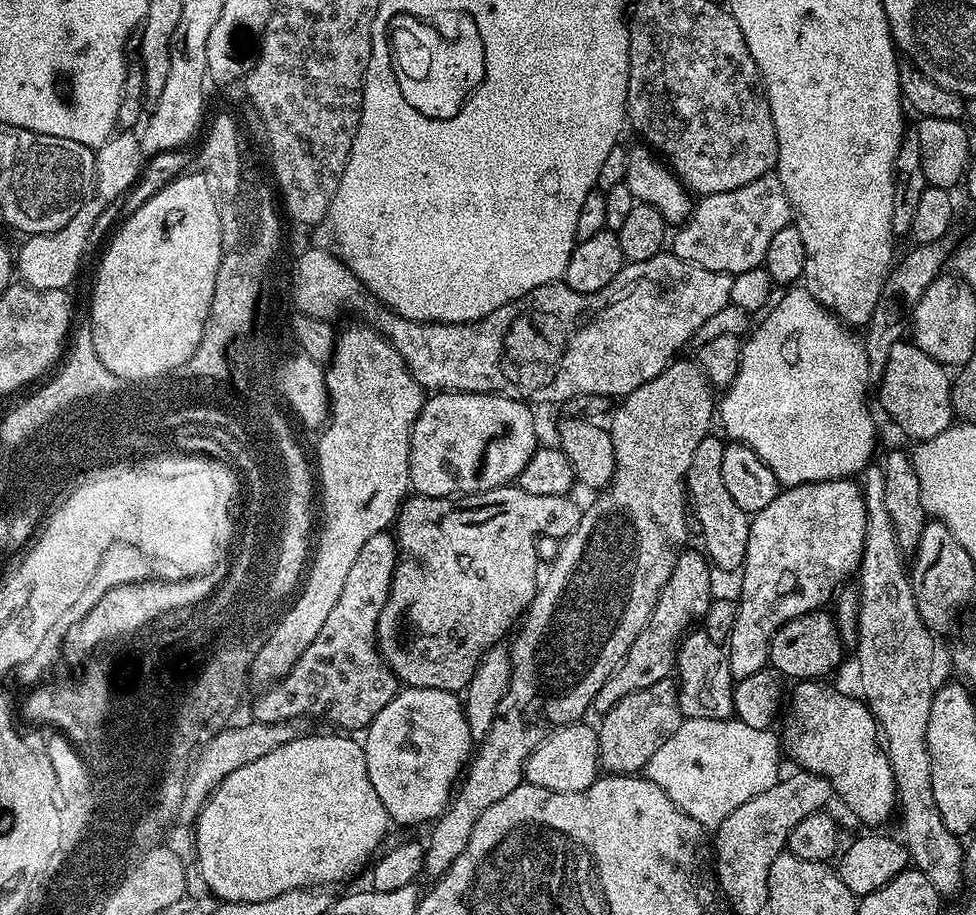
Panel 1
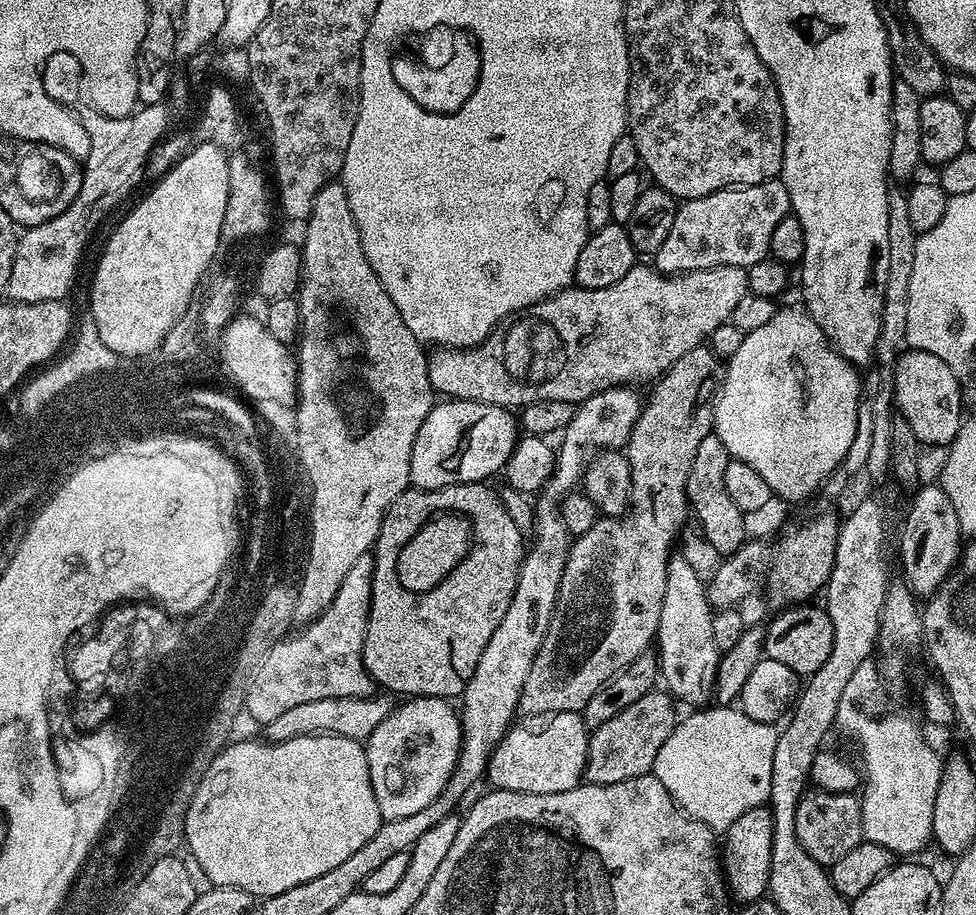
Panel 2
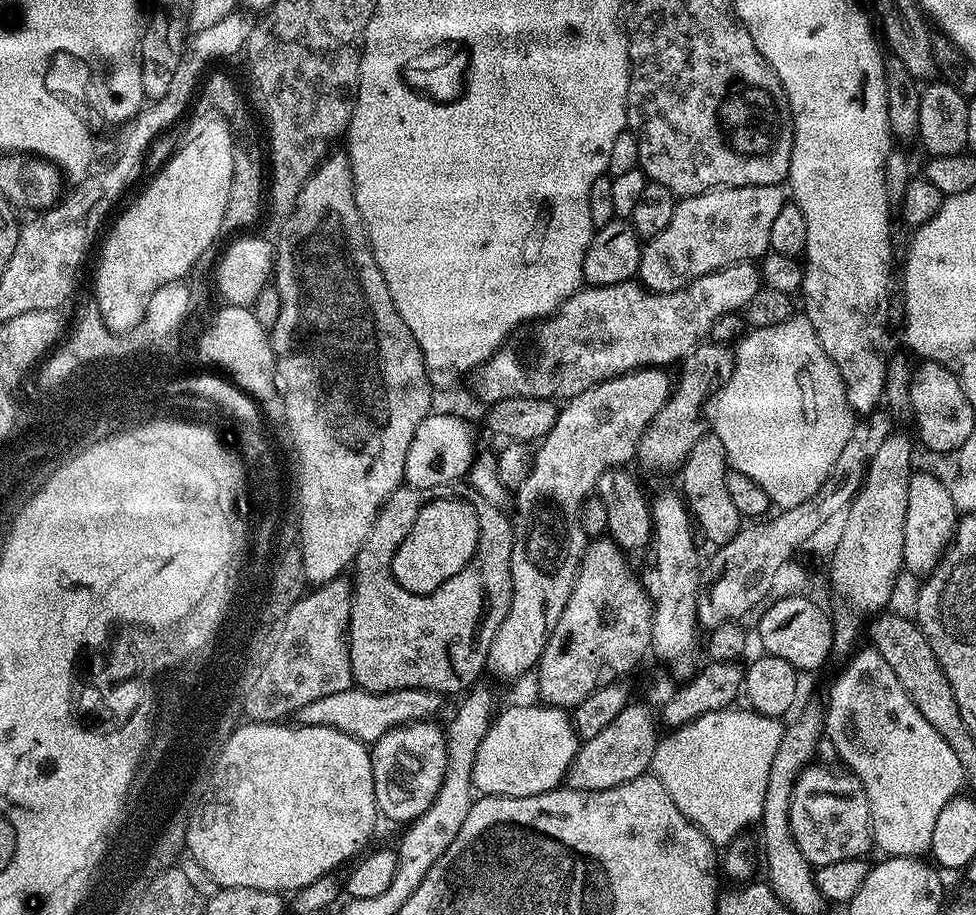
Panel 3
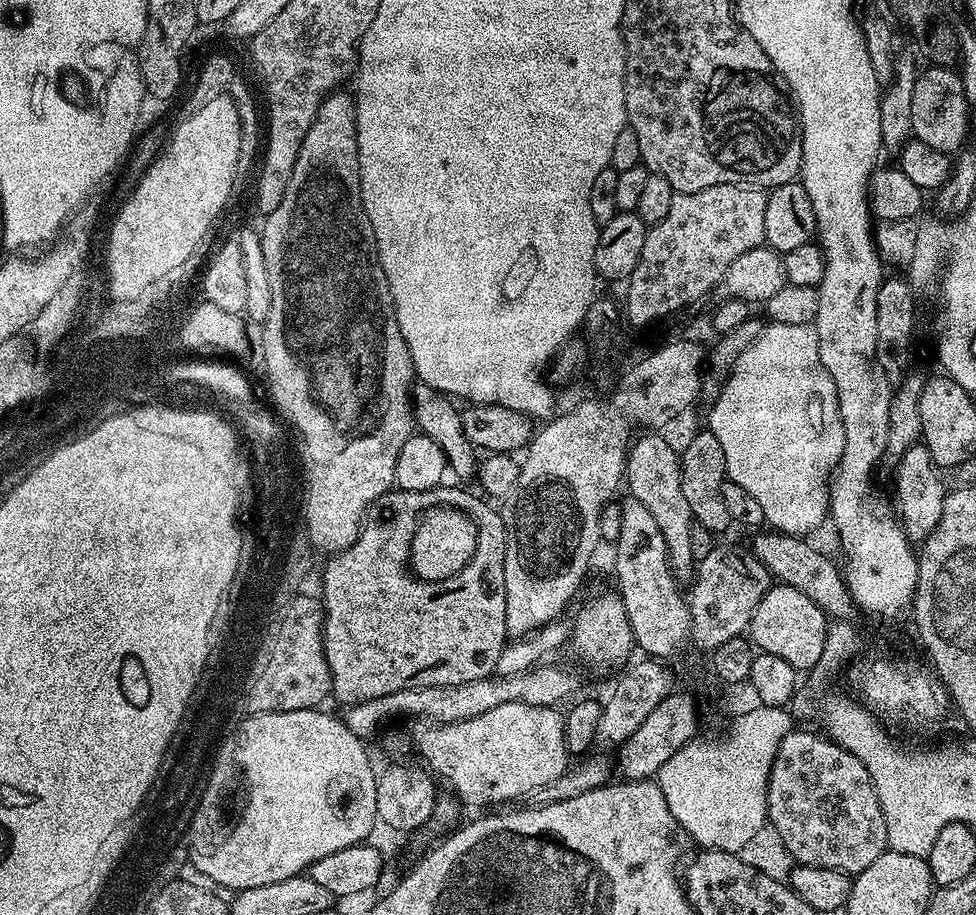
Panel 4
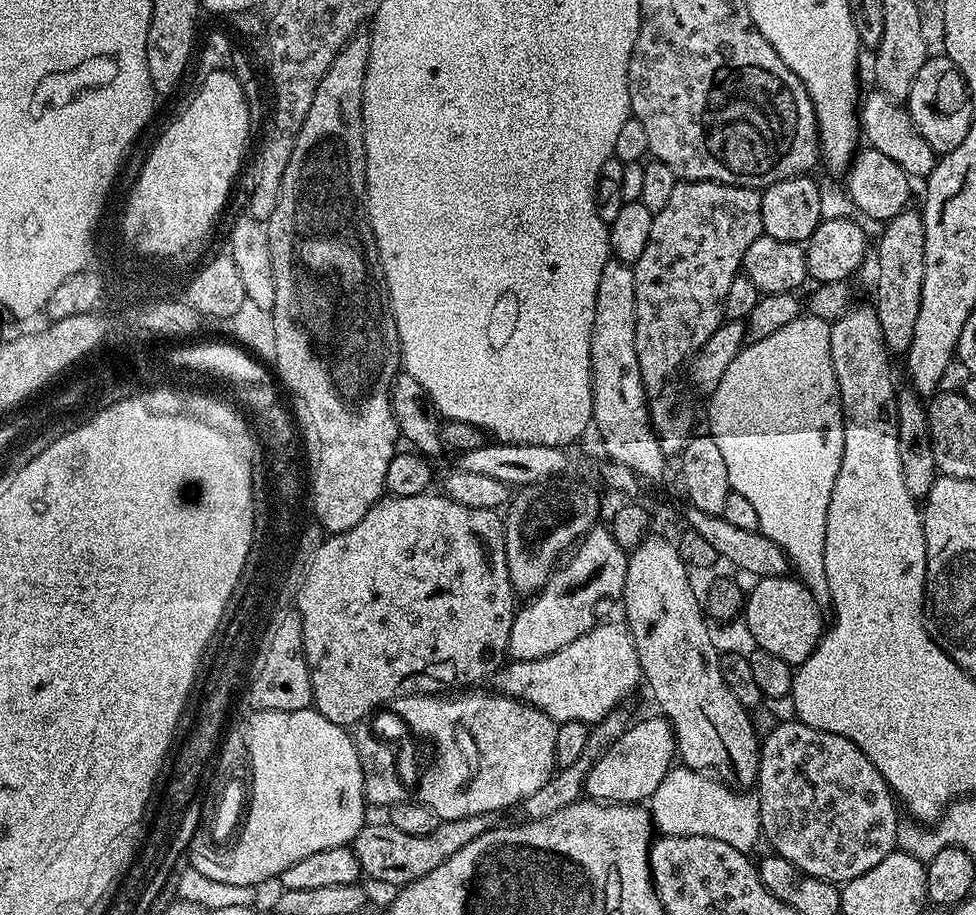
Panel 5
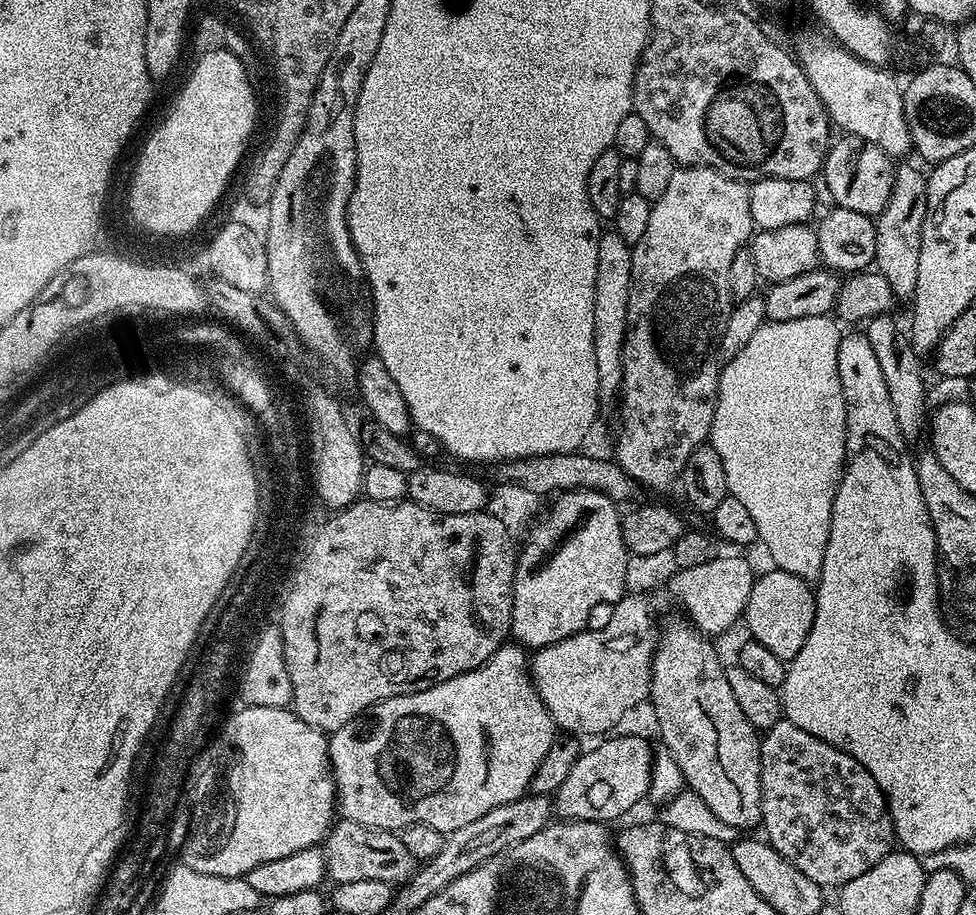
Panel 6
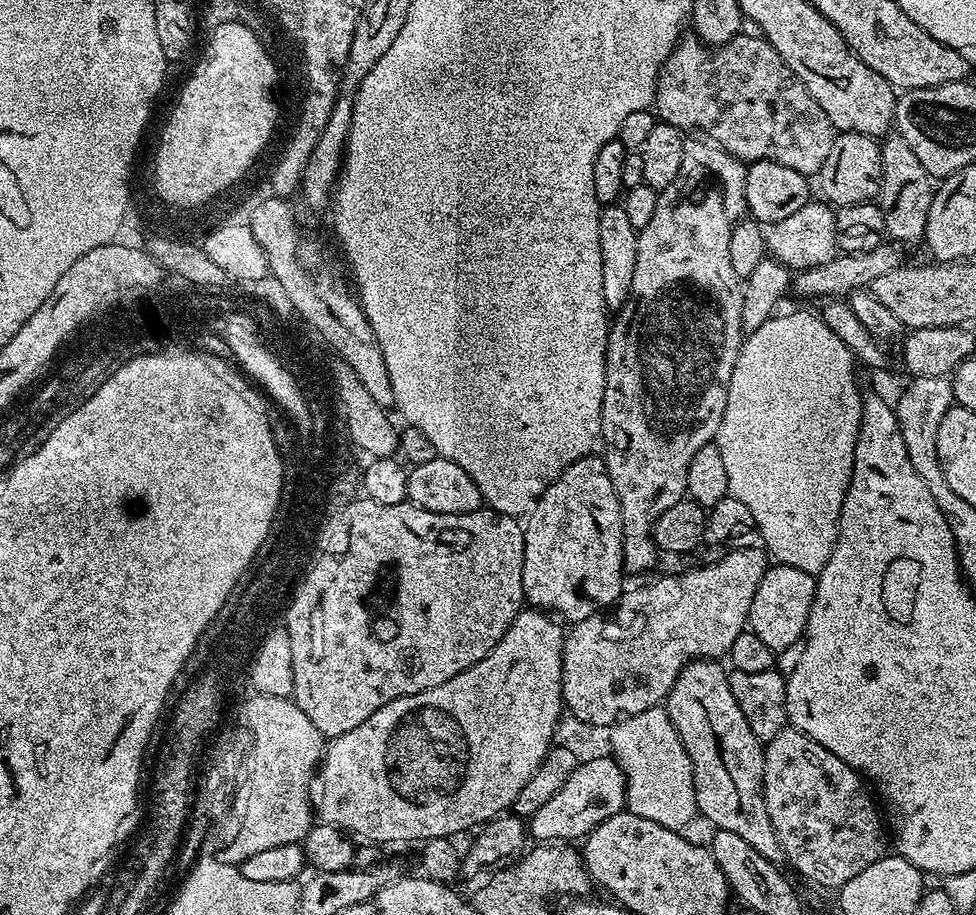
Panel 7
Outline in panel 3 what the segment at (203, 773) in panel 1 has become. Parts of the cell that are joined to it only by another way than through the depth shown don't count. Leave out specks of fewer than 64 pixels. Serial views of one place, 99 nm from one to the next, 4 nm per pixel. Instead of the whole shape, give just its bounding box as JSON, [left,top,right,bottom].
[298,686,445,746]

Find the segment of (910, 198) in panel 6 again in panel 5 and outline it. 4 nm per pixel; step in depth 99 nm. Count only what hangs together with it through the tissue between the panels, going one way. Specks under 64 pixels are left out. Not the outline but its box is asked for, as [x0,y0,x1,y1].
[874,210,924,353]

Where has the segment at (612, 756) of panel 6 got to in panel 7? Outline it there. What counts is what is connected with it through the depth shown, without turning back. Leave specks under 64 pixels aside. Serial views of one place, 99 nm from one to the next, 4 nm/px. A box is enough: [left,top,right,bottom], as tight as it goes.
[526,755,627,842]

